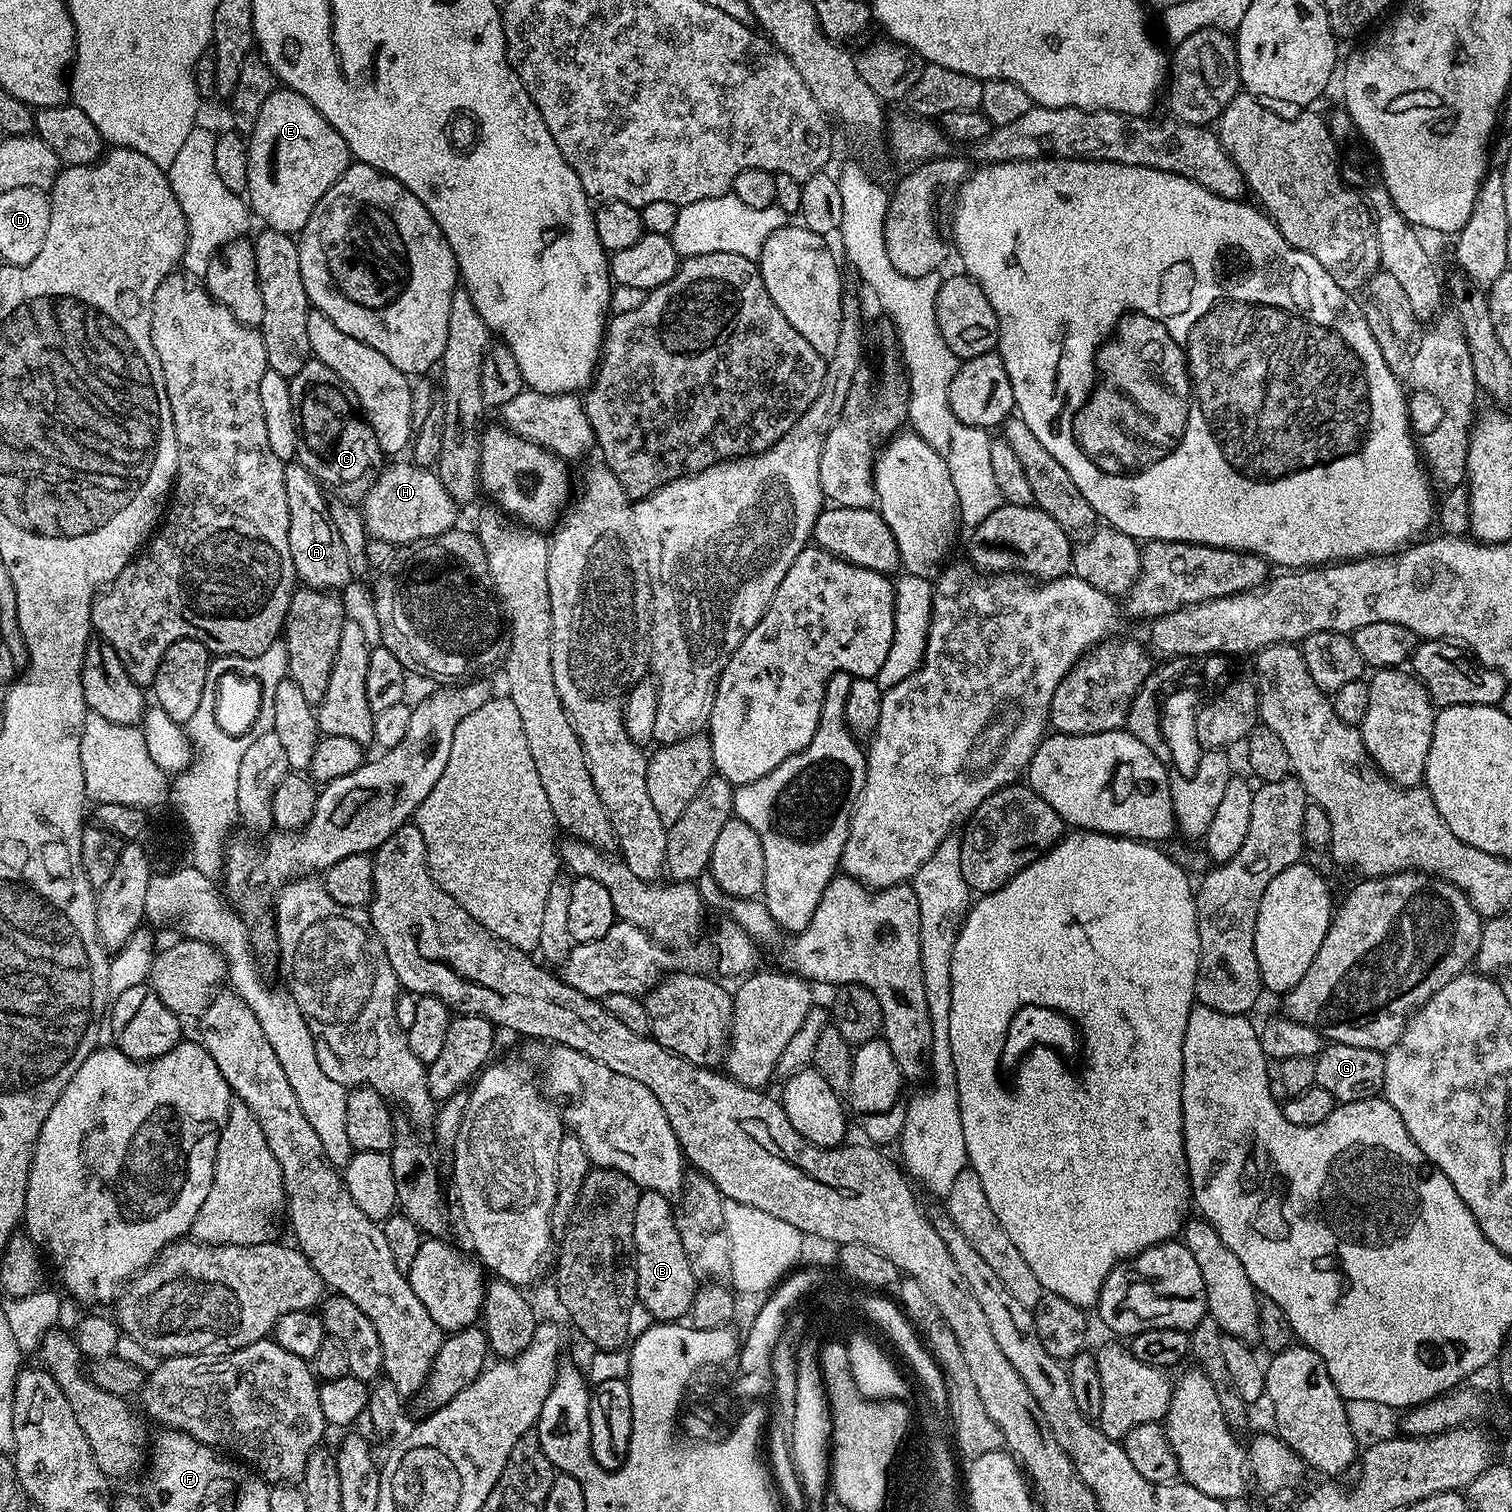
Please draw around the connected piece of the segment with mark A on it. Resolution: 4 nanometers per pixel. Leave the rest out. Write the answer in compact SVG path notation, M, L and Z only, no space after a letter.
M298 462L284 465L286 506L290 509L290 558L294 562L297 581L301 585L321 590L340 590L354 580L350 561L338 532L331 521L322 485L306 466Z

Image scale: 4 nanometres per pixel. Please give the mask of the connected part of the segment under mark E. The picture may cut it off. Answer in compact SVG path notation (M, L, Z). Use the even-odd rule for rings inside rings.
M283 86L266 98L247 142L247 203L263 227L289 234L298 234L304 229L322 194L342 178L354 160L342 134L338 134L302 94Z

